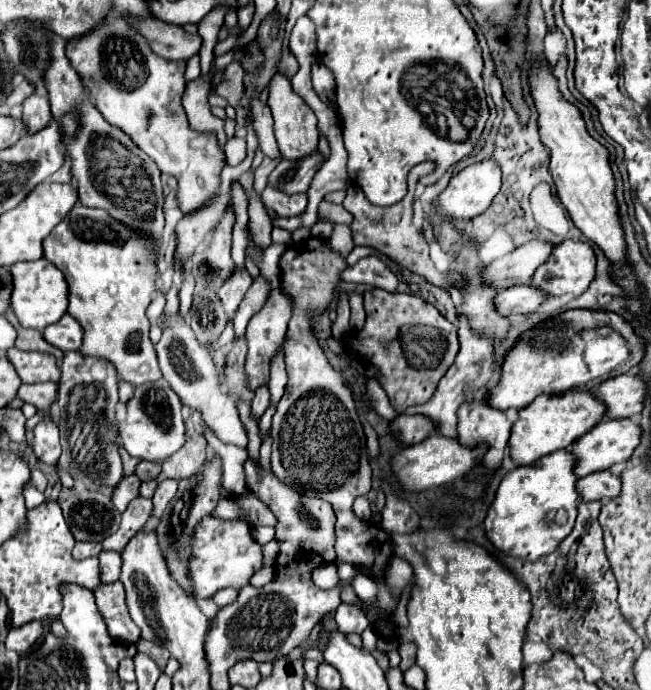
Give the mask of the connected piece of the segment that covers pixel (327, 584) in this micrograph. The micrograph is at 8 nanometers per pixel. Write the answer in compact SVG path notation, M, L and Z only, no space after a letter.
M335 563L324 564L317 567L313 571L312 580L314 584L322 590L335 587L339 582Z

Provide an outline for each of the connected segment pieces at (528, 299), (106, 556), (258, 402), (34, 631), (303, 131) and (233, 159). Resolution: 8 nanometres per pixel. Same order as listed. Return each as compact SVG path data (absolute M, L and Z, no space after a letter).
M511 286L495 296L495 310L501 316L511 314L531 314L547 298L545 292L533 286Z
M113 550L109 552L101 552L99 554L99 564L101 564L101 580L105 584L111 584L115 580L119 580L121 574L121 554L115 554Z
M259 386L259 390L255 390L255 398L253 398L253 414L261 416L265 412L265 408L271 402L271 394L269 394L269 386Z
M39 620L35 622L27 622L19 628L11 628L9 634L7 634L7 640L5 640L5 646L9 650L15 650L19 654L23 654L25 650L29 650L43 634L43 626Z
M275 74L269 82L269 108L273 114L273 130L275 130L275 138L277 138L277 146L283 158L287 160L299 160L299 158L307 158L311 154L317 152L319 146L319 132L317 132L317 118L313 114L313 110L303 102L303 98L299 98L287 76L283 74Z
M231 138L225 144L225 154L227 154L227 162L229 166L237 166L243 158L245 158L245 140L243 138Z

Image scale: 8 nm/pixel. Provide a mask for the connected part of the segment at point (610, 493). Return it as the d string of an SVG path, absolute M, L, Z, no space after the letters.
M609 470L593 472L577 480L577 492L585 502L593 502L593 500L609 502L619 494L619 490L621 490L621 480L619 476L613 476Z

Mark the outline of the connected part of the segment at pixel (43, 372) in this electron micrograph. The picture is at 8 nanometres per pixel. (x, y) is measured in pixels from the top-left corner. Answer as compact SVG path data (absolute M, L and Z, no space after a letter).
M17 348L7 350L9 362L15 366L19 378L23 384L37 384L37 382L59 382L61 370L57 366L57 360L49 354L41 352L21 352Z

